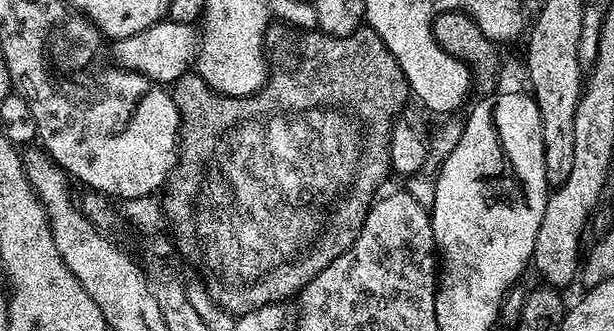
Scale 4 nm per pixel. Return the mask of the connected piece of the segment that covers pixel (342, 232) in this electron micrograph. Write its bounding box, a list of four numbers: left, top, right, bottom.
[163,23,411,315]

